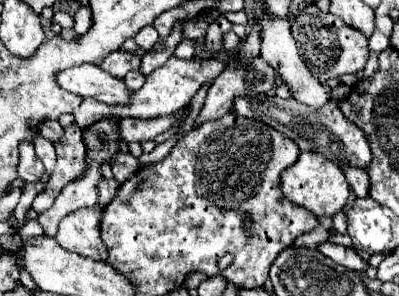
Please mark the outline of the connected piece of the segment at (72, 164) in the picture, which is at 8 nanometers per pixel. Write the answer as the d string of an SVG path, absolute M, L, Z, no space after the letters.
M70 124L64 128L64 140L56 146L56 154L58 154L58 162L54 172L50 174L50 180L46 184L46 190L42 194L36 196L36 200L32 202L32 208L40 214L46 212L58 192L72 182L74 178L78 178L84 170L84 160L86 160L86 148L82 142L82 130L78 128L78 124Z

